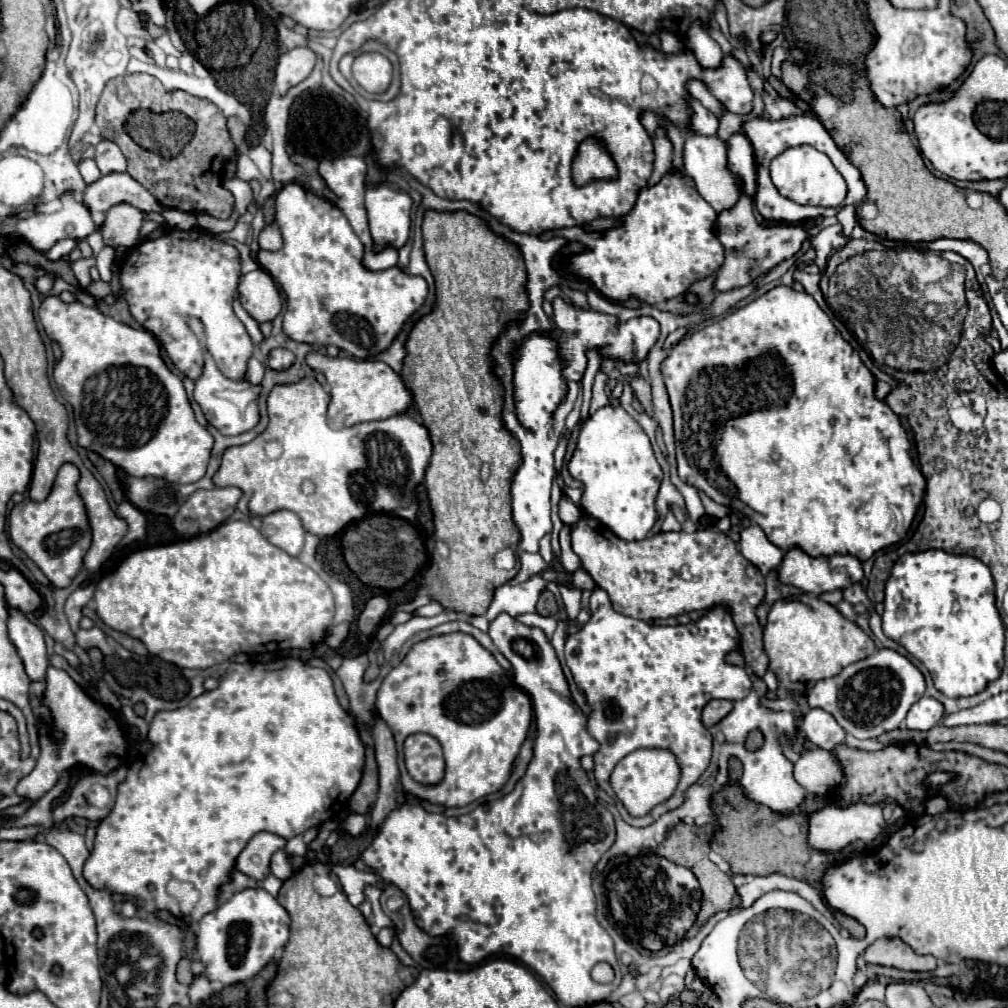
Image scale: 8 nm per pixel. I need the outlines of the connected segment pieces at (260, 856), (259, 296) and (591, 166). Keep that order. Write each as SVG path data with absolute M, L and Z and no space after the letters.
M259 832L251 838L247 848L237 858L237 870L255 878L263 880L269 874L269 862L273 852L283 848L287 844L285 838L275 836L271 832Z
M265 270L241 276L239 302L257 322L271 322L281 312L281 294Z
M587 138L575 156L573 164L575 184L583 186L591 180L611 180L617 178L617 166L613 158L605 152L603 144L595 138Z

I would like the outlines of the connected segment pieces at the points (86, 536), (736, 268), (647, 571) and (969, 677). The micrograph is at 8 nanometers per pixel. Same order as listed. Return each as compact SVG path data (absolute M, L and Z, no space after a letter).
M73 464L59 468L53 492L43 502L25 498L15 504L9 514L9 536L11 540L41 568L55 588L67 588L75 574L83 568L83 556L91 546L91 528L83 500L77 494L79 470Z
M744 189L741 195L741 200L735 204L733 210L725 210L717 218L717 236L725 250L725 262L717 270L717 278L715 278L717 292L727 292L755 282L777 264L791 258L807 240L807 232L799 226L785 226L785 224L759 226L753 211L748 208L753 204L753 198L747 196Z
M581 516L581 520L575 526L571 526L571 548L579 556L581 568L595 580L595 584L599 588L603 588L609 594L613 608L625 616L639 618L639 620L669 618L669 616L679 616L679 614L687 612L687 580L683 580L679 572L681 572L683 564L689 566L691 574L697 576L695 584L691 584L691 588L695 588L695 592L691 592L691 596L695 596L695 600L691 600L691 612L707 610L707 608L713 608L719 604L731 606L735 626L741 632L741 640L743 640L741 652L747 660L747 668L753 670L757 676L765 674L769 660L767 660L767 654L763 652L763 630L755 616L755 608L765 598L765 578L759 574L759 570L747 558L743 558L743 554L737 550L737 544L731 538L727 538L727 534L709 532L709 530L697 530L697 532L689 534L689 532L681 530L681 532L659 532L659 534L653 534L639 542L627 542L627 540L615 536L599 520L595 520L591 516Z
M939 550L907 552L891 568L885 586L885 636L901 644L915 656L933 676L935 688L949 698L963 698L983 692L991 680L997 680L1003 670L1005 626L995 606L995 584L991 570L979 558L955 556Z

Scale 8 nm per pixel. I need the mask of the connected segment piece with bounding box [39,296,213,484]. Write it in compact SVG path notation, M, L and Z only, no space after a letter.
M45 296L39 308L39 320L45 334L57 342L63 352L53 370L53 378L61 396L73 406L77 444L81 448L103 456L129 476L137 478L155 476L177 484L189 484L205 476L213 436L201 424L197 424L181 378L177 378L165 366L159 346L147 330L135 330L121 324L111 316L101 314L95 306L89 308L81 302L65 304L57 296Z

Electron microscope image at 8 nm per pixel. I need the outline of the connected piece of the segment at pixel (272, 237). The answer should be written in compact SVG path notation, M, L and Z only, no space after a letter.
M277 224L265 226L265 230L259 234L259 248L269 250L269 252L277 252L281 246L283 246L283 238L281 238Z

